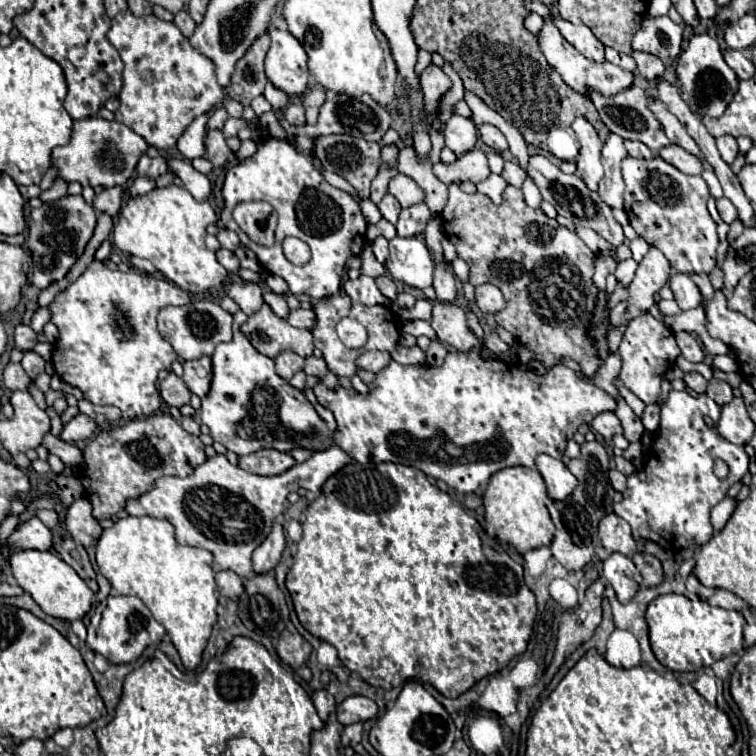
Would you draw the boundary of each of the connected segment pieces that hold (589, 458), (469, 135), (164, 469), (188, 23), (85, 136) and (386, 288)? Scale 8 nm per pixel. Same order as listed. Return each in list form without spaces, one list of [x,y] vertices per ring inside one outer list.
[[[586,442],[582,446],[580,458],[572,460],[568,464],[570,472],[578,478],[578,486],[572,492],[572,496],[564,502],[550,502],[548,510],[552,516],[552,522],[556,526],[554,540],[550,544],[552,556],[568,570],[582,570],[594,556],[594,538],[596,538],[596,528],[598,522],[612,512],[612,496],[614,488],[610,486],[608,480],[608,464],[610,458],[600,442]]]
[[[454,114],[446,122],[444,138],[446,138],[446,146],[450,150],[454,150],[458,156],[472,150],[476,144],[476,126],[474,126],[472,118],[464,118],[464,116]]]
[[[154,412],[142,420],[132,420],[126,424],[126,428],[112,430],[100,430],[82,450],[84,454],[84,466],[80,482],[84,486],[84,496],[92,504],[92,514],[96,520],[108,520],[112,514],[118,514],[126,506],[130,498],[138,498],[138,494],[146,494],[146,490],[154,488],[154,482],[160,476],[188,476],[198,464],[206,460],[204,444],[198,436],[188,434],[182,430],[182,426],[164,412]]]
[[[180,10],[176,16],[174,16],[174,24],[180,28],[180,32],[184,34],[184,36],[192,36],[192,32],[194,32],[194,28],[196,28],[196,22],[190,18],[190,14],[186,12],[186,10]]]
[[[92,116],[86,120],[74,122],[72,138],[64,146],[56,146],[52,150],[52,166],[58,170],[56,178],[62,178],[66,184],[78,182],[82,186],[124,186],[140,160],[148,150],[148,144],[142,136],[132,132],[128,126],[120,122],[108,122],[100,116]]]
[[[390,276],[376,278],[376,284],[378,284],[380,292],[382,292],[386,298],[390,298],[390,300],[396,300],[396,296],[398,296],[398,288],[396,288],[396,284],[394,284],[394,280],[392,280]]]

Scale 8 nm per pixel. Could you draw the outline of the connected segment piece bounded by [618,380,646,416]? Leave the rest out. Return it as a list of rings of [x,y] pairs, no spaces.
[[[618,380],[618,390],[620,390],[620,394],[626,398],[626,402],[628,402],[628,406],[634,410],[634,414],[636,414],[636,416],[642,416],[642,414],[644,414],[646,404],[644,404],[640,398],[636,398],[628,388],[624,388],[620,380]]]

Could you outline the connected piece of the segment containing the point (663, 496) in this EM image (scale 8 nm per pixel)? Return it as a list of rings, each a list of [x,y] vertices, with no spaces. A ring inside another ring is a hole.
[[[672,390],[660,408],[660,428],[652,446],[658,466],[644,466],[640,474],[628,476],[628,488],[622,502],[614,504],[614,512],[638,530],[644,540],[654,540],[666,550],[686,550],[690,540],[704,544],[712,538],[710,510],[732,484],[742,480],[750,458],[744,446],[726,442],[716,430],[704,424],[704,417],[709,416],[716,427],[721,412],[721,407],[706,394],[692,398],[686,390]],[[718,458],[730,468],[726,480],[716,478],[712,470]]]

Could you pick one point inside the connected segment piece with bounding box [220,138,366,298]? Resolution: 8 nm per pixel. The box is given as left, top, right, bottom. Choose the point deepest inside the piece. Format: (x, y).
(328, 220)

